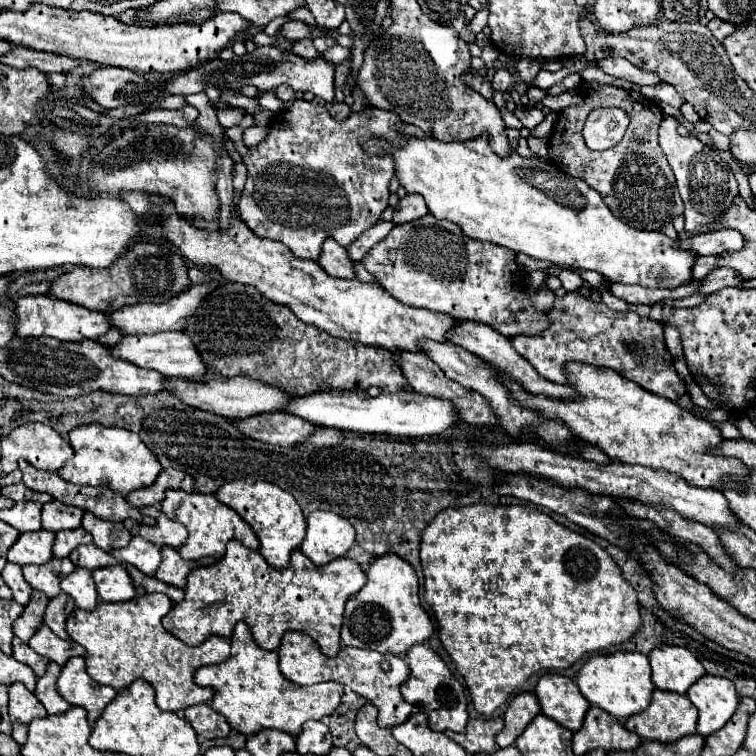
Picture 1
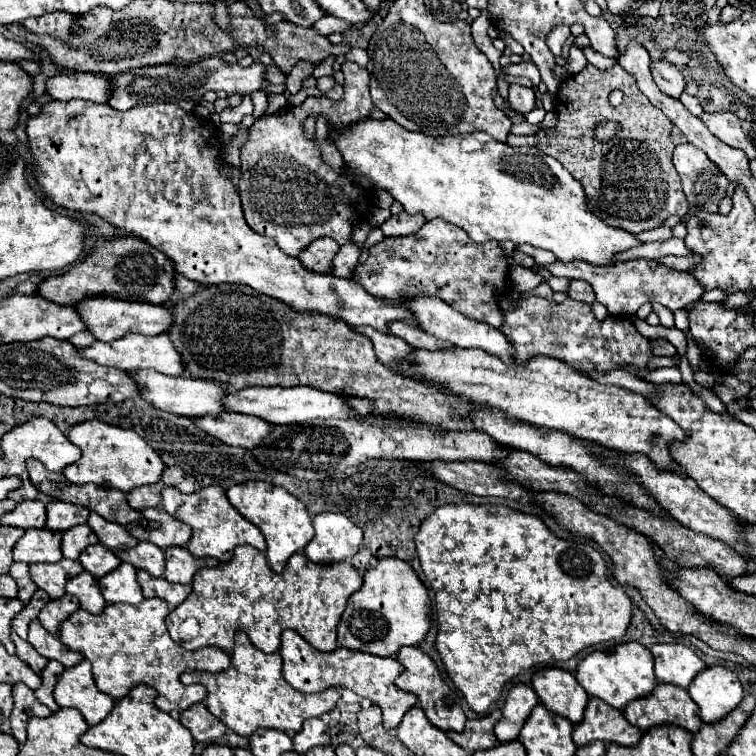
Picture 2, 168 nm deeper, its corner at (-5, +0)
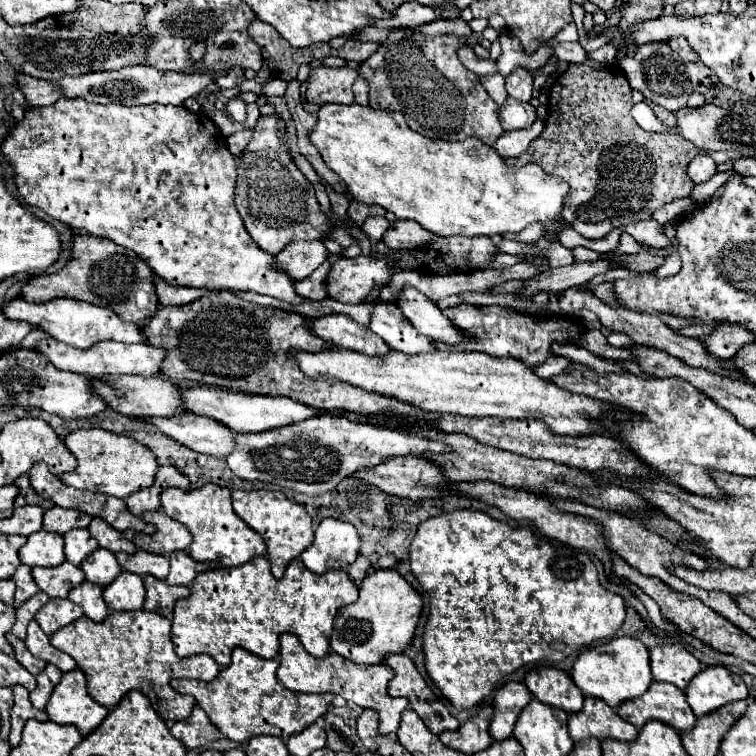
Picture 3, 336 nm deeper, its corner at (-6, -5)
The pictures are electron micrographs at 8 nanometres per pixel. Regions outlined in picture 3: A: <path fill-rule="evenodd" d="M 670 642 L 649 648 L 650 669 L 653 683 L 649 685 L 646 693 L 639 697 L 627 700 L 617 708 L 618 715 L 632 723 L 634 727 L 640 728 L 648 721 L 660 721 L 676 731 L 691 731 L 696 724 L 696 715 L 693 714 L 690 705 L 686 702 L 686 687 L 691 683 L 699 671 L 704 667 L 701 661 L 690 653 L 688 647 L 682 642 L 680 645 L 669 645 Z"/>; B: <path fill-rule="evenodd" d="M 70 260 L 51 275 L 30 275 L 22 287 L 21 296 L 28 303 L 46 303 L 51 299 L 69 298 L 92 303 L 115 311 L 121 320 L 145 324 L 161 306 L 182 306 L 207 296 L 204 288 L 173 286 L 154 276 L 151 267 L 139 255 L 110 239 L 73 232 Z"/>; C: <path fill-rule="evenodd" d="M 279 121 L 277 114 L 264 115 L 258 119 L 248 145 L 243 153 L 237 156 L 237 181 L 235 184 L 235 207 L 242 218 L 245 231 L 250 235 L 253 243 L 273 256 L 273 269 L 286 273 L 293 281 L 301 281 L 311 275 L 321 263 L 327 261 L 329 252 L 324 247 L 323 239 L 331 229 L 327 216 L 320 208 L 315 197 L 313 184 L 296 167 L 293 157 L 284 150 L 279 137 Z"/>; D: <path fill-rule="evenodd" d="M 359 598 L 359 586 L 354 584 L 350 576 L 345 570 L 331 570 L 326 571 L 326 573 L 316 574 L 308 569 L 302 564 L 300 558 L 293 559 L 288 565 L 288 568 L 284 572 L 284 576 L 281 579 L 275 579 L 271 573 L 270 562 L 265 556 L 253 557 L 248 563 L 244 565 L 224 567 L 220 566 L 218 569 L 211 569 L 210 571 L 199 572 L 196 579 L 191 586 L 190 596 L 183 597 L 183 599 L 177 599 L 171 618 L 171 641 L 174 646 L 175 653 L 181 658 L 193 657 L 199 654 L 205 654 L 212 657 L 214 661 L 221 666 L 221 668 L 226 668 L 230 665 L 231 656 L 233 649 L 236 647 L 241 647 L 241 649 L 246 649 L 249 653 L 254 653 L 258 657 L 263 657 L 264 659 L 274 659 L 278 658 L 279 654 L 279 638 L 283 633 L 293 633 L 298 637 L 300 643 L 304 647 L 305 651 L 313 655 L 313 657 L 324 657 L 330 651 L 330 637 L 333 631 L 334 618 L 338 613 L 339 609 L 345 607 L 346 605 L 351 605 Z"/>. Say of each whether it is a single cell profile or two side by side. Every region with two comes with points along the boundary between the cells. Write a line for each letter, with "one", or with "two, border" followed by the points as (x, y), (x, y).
A: two, border (653, 680), (665, 681), (684, 690)
B: two, border (153, 275), (153, 287), (159, 306)
C: two, border (321, 240), (311, 239), (309, 241), (307, 239), (298, 239), (290, 241), (273, 256)
D: one

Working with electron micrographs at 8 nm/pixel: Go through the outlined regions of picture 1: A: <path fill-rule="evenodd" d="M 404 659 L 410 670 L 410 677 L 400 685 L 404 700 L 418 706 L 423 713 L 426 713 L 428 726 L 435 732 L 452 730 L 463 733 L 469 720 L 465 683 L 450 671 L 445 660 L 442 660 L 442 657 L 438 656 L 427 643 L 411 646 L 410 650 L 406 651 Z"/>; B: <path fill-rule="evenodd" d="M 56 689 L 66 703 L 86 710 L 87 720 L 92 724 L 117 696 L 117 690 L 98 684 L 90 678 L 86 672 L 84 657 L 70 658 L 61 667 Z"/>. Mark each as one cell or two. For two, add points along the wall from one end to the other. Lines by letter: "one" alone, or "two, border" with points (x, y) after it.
A: one
B: one

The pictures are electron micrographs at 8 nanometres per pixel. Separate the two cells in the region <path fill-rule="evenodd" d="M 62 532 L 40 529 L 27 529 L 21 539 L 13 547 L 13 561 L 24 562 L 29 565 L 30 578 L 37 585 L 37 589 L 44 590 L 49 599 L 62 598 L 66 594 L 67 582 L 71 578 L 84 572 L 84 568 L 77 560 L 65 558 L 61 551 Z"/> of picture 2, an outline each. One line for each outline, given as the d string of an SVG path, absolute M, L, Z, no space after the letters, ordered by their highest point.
M46 527L40 529L27 529L21 539L17 540L13 547L13 561L25 564L55 563L64 558L61 551L62 532L48 530Z
M64 557L55 563L30 564L29 572L37 589L44 590L49 599L56 599L66 594L67 582L84 572L84 568L79 559L69 560Z

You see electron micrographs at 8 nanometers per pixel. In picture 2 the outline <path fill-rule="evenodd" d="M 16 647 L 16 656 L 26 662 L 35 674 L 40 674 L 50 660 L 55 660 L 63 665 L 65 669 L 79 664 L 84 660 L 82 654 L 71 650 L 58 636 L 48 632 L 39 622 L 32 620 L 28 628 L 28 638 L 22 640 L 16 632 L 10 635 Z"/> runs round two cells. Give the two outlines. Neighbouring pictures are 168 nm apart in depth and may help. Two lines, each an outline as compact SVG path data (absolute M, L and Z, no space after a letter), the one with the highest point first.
M39 619L32 620L28 628L28 638L26 641L48 660L55 660L63 665L65 669L79 664L84 660L82 654L76 650L71 650L65 643L61 642L58 636L48 632L48 630L39 622Z
M12 631L10 635L13 644L16 647L16 656L21 659L21 661L26 662L31 670L35 671L35 674L40 674L45 666L47 666L48 658L44 658L31 646L31 643L26 640L22 640L16 632Z

